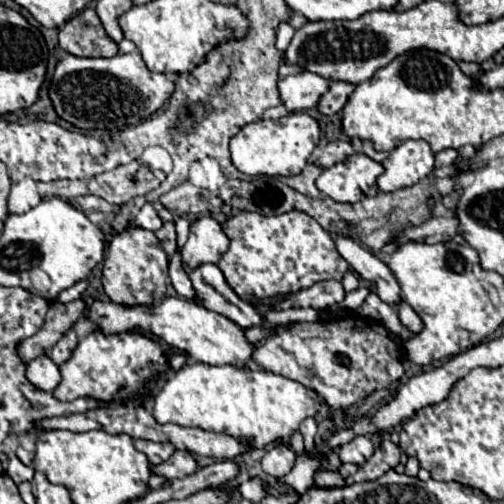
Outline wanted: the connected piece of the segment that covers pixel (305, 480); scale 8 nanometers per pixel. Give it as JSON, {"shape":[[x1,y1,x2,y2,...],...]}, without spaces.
{"shape":[[312,453,302,455,296,459,294,469,284,475,280,481,292,487,296,493,306,493,310,487,314,487,314,473,320,469,320,459,316,459]]}

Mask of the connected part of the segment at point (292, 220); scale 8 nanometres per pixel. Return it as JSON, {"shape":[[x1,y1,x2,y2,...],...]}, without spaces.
{"shape":[[242,211,230,217,222,227,230,239,230,247,222,255,218,267,240,299,286,295,306,289,316,281,340,281,348,271,348,263,336,251,332,237,306,213,290,211,266,217]]}

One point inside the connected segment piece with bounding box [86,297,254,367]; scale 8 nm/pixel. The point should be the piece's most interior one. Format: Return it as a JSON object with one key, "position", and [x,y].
{"position":[206,336]}

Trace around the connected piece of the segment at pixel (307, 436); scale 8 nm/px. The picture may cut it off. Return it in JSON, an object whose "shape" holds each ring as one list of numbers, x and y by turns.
{"shape":[[308,417,300,424,300,433,304,437,304,447,306,447,306,453,310,453,314,449,314,437,316,437,316,421,314,417]]}

